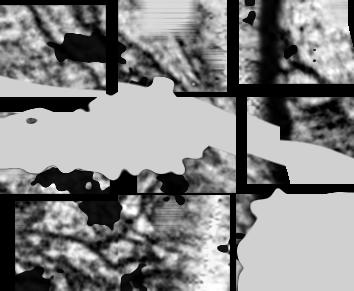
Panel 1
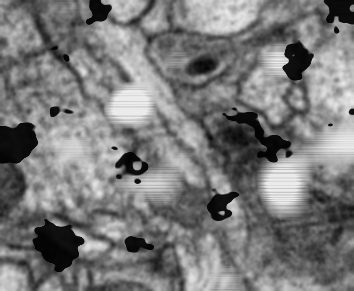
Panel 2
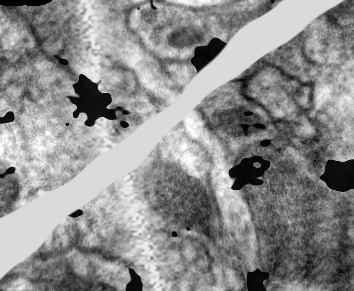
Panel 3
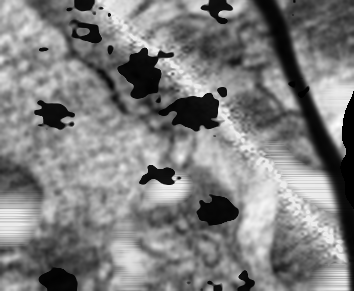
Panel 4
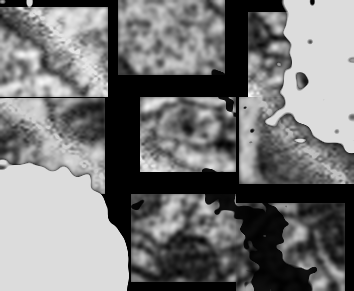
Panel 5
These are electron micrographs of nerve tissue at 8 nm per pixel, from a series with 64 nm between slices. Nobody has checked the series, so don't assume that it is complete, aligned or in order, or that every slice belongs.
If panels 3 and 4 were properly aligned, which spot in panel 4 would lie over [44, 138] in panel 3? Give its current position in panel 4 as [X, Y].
[74, 136]

